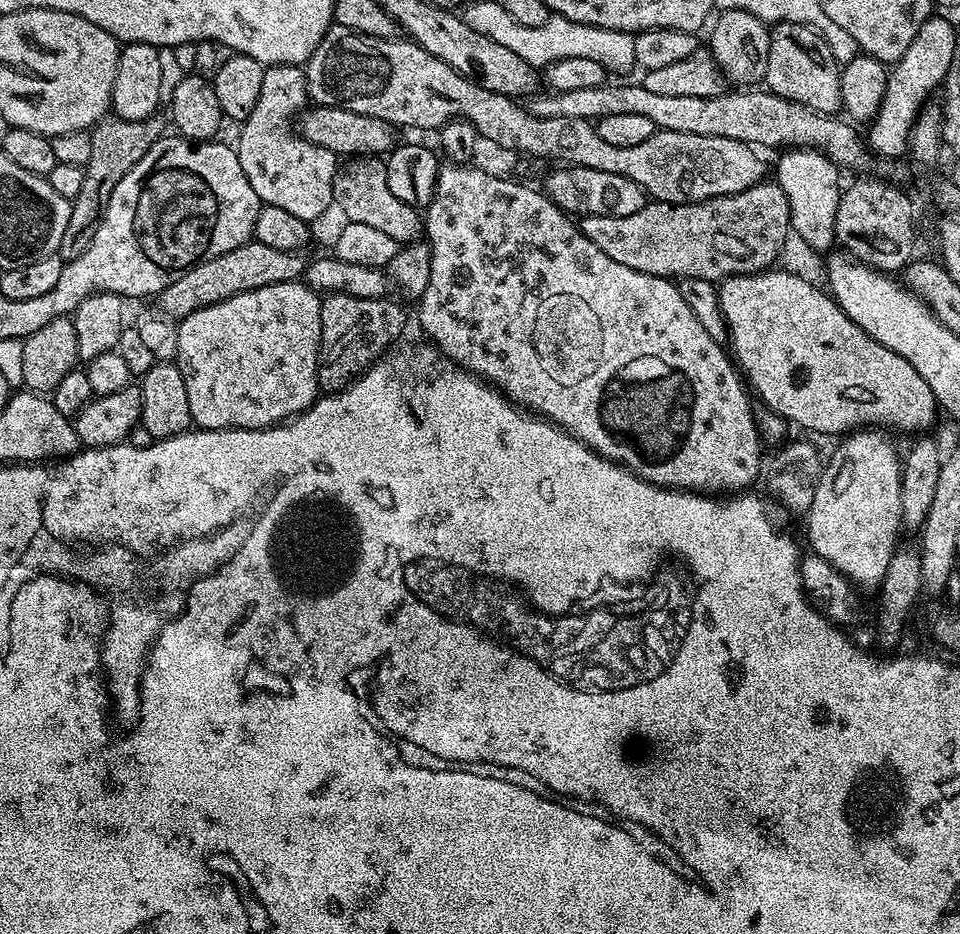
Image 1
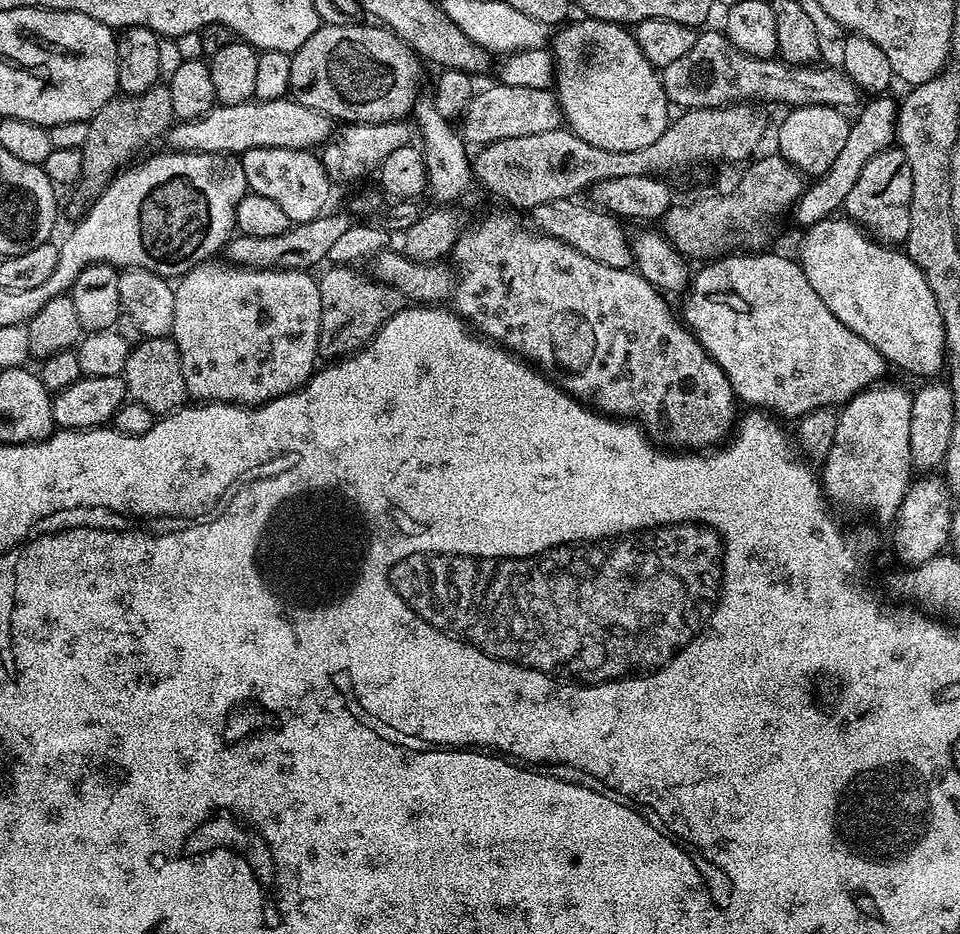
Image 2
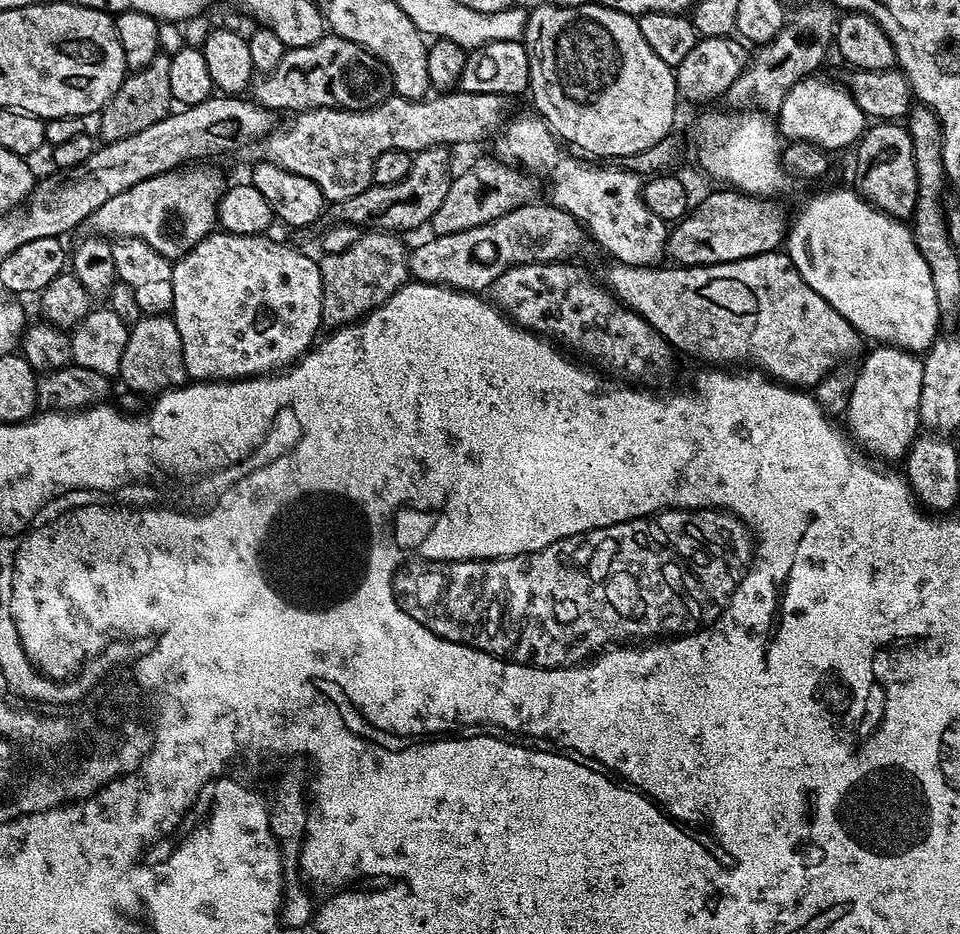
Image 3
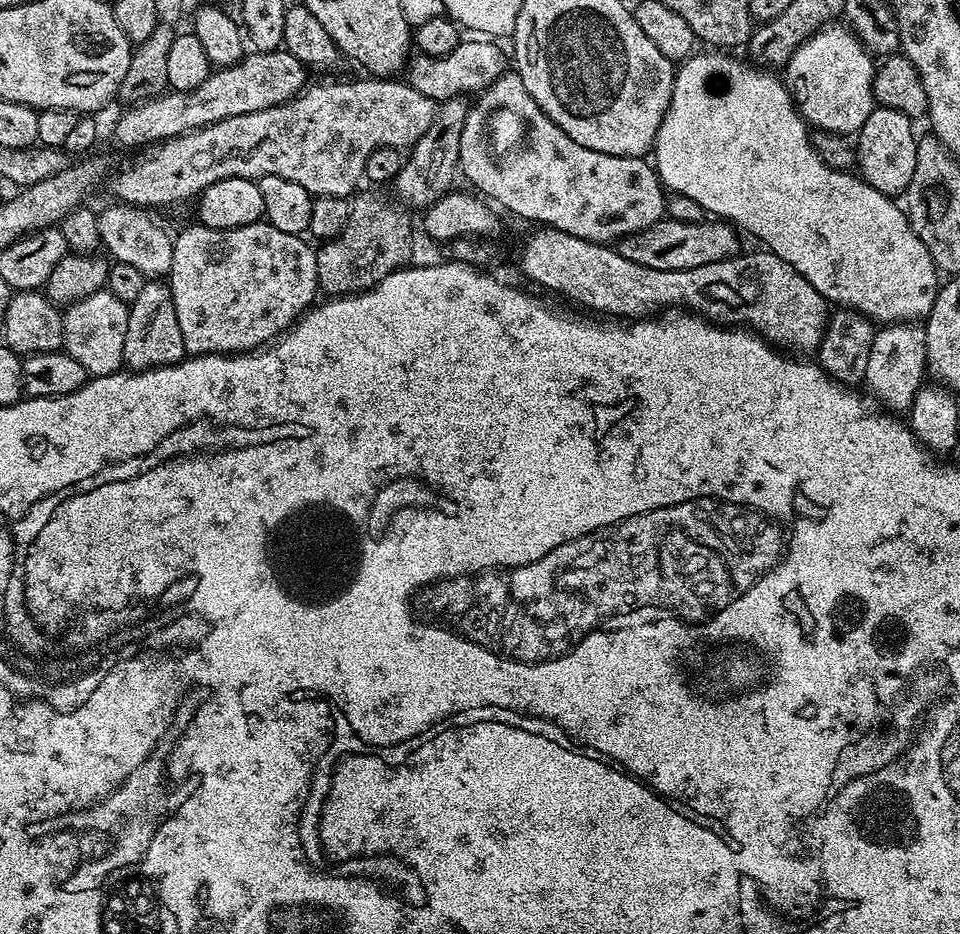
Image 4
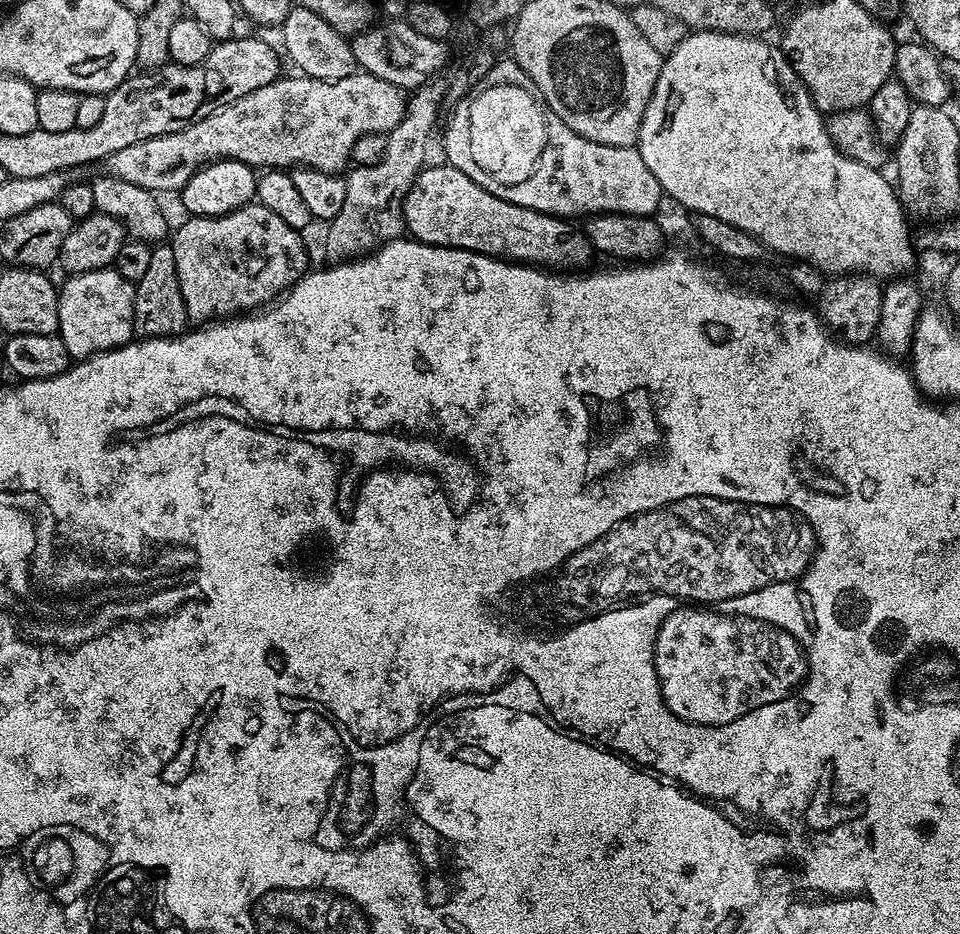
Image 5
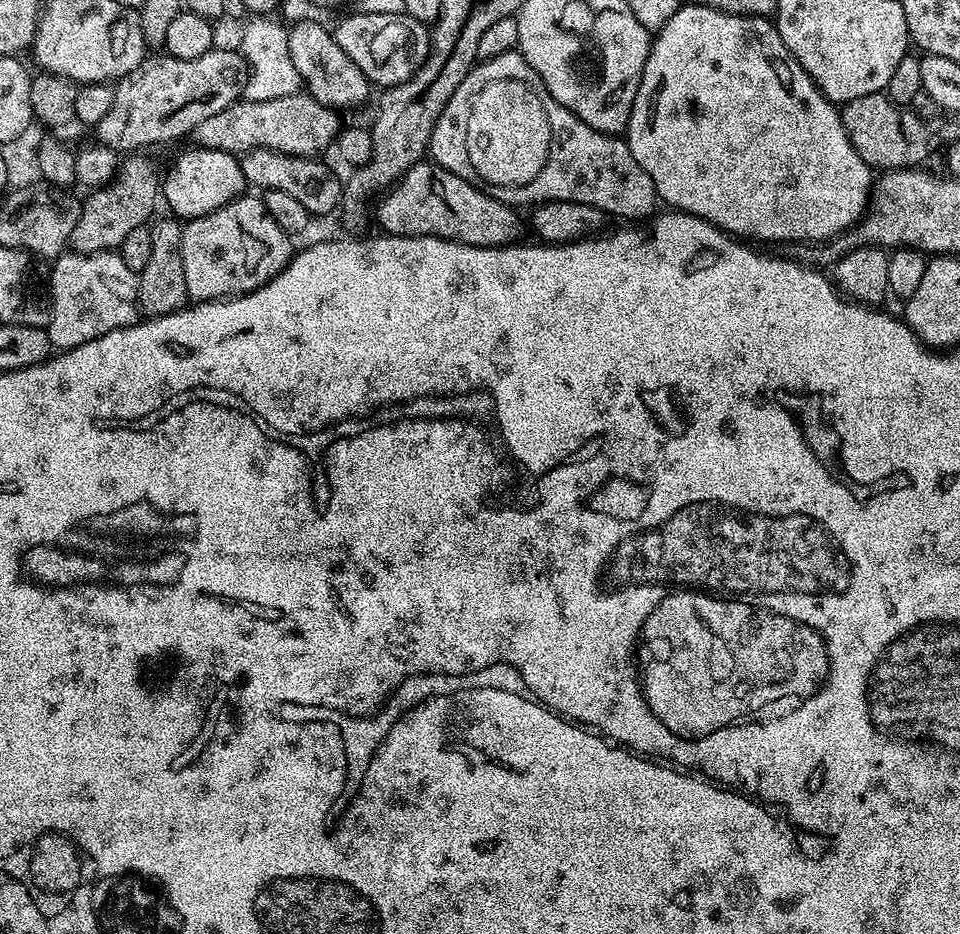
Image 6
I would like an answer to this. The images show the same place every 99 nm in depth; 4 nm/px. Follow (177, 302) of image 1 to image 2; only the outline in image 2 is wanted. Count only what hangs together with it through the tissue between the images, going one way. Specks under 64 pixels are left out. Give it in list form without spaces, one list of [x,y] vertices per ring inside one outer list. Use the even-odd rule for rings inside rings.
[[[336,212],[314,218],[310,222],[292,224],[282,234],[274,234],[271,238],[257,236],[233,235],[226,245],[227,259],[233,265],[241,268],[277,268],[278,270],[305,270],[315,269],[315,264],[323,265],[328,260],[330,246],[345,230],[350,230],[354,223],[351,215]]]

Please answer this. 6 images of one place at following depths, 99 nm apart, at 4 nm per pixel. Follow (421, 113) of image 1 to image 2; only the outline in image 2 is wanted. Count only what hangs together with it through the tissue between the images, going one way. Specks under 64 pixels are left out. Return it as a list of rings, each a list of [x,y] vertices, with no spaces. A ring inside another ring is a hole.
[[[376,22],[360,23],[321,24],[317,32],[310,34],[310,38],[302,42],[297,52],[291,53],[288,83],[291,99],[302,102],[302,106],[310,106],[310,110],[318,110],[332,117],[336,122],[377,124],[404,120],[416,104],[416,83],[420,80],[422,61],[407,42],[395,36],[388,28]]]

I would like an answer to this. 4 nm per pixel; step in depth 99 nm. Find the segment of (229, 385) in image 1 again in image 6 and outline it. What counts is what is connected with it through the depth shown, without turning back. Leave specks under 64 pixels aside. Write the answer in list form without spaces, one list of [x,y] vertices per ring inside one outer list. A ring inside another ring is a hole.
[[[245,194],[231,200],[226,206],[214,210],[197,220],[189,220],[183,225],[182,270],[186,273],[186,290],[189,301],[203,302],[233,296],[247,296],[270,282],[282,271],[294,255],[293,237],[270,218],[263,199],[259,195]]]

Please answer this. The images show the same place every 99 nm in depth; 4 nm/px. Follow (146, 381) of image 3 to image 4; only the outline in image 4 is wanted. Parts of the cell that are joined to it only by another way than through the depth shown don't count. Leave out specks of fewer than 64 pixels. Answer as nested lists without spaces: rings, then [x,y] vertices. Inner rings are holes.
[[[156,278],[149,279],[129,307],[124,347],[124,364],[129,369],[161,368],[164,364],[179,364],[185,359],[182,329],[178,327],[172,290],[167,283],[162,283]]]

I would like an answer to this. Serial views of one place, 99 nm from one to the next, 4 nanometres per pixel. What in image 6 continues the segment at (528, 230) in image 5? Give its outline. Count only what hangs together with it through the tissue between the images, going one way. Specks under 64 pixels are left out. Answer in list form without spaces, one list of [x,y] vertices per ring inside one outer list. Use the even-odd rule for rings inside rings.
[[[421,162],[409,168],[379,200],[380,205],[374,208],[374,220],[390,236],[437,236],[484,248],[499,247],[521,239],[515,207],[486,195],[435,162]]]

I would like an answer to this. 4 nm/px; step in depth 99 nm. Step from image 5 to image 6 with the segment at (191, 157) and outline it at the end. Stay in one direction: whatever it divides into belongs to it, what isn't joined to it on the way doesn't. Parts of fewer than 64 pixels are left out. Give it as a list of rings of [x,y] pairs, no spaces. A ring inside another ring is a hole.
[[[297,94],[269,101],[241,99],[226,110],[213,114],[197,126],[194,139],[202,148],[213,148],[233,154],[249,152],[251,148],[269,148],[291,156],[319,157],[329,151],[342,127],[337,113],[313,96]]]

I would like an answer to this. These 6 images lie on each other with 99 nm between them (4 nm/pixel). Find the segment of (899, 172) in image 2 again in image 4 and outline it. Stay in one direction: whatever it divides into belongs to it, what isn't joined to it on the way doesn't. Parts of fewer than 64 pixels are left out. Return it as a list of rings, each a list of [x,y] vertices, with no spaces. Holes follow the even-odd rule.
[[[873,107],[870,117],[856,133],[855,150],[861,179],[890,197],[901,195],[907,188],[916,166],[917,135],[912,128],[913,119],[890,107]]]

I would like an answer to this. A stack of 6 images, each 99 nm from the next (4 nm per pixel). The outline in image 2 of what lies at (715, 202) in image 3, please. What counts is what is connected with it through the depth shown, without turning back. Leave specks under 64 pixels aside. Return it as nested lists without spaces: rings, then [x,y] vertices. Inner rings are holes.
[[[880,94],[875,98],[869,99],[872,100],[860,113],[857,114],[856,120],[851,121],[848,133],[846,134],[846,142],[842,146],[842,151],[838,153],[838,158],[834,158],[834,162],[830,166],[830,170],[824,173],[823,176],[813,179],[811,183],[805,187],[804,192],[796,200],[794,207],[791,209],[790,216],[793,216],[798,223],[801,224],[801,229],[807,230],[816,224],[819,220],[827,220],[833,215],[832,212],[837,208],[837,210],[843,209],[844,199],[850,193],[850,190],[854,187],[854,182],[857,181],[858,176],[862,172],[862,168],[866,166],[868,162],[875,155],[882,151],[886,151],[888,148],[893,147],[896,137],[896,113],[897,113],[897,101],[894,99],[891,100],[891,95]]]

